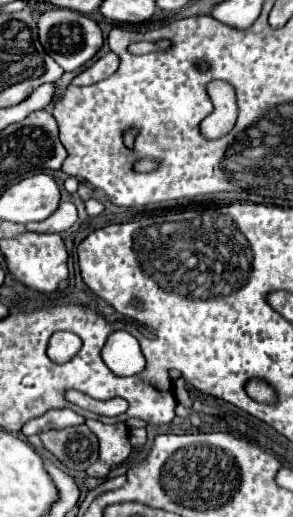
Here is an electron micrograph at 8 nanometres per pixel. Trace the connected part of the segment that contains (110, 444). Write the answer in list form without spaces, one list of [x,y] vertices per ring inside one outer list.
[[[87,421],[87,427],[97,435],[99,439],[99,459],[87,469],[89,477],[105,479],[109,471],[117,465],[121,465],[129,453],[131,453],[131,443],[129,443],[129,429],[125,423],[115,423],[115,425],[105,425],[101,421]]]

